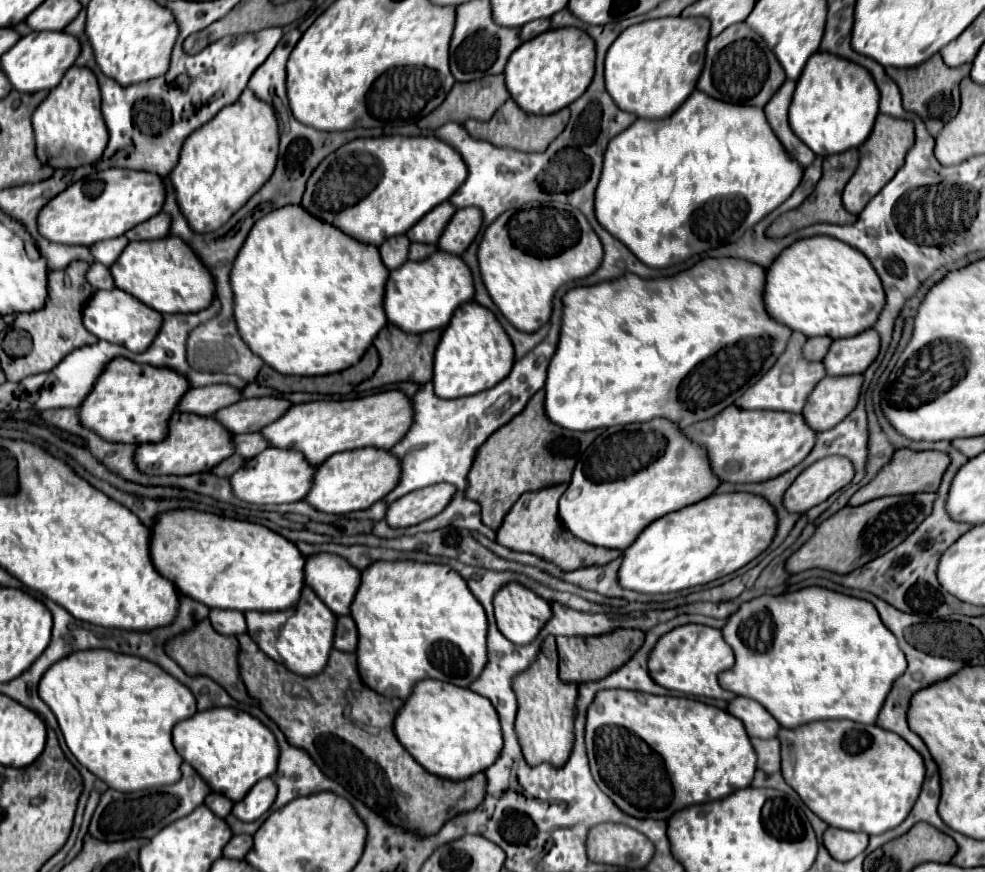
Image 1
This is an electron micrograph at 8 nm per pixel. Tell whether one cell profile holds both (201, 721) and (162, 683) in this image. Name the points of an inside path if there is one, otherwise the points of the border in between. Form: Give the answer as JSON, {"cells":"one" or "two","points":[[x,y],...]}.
{"cells":"two","points":[[183,762],[183,758],[176,752],[173,745],[172,730],[178,722],[191,718],[197,711]]}

